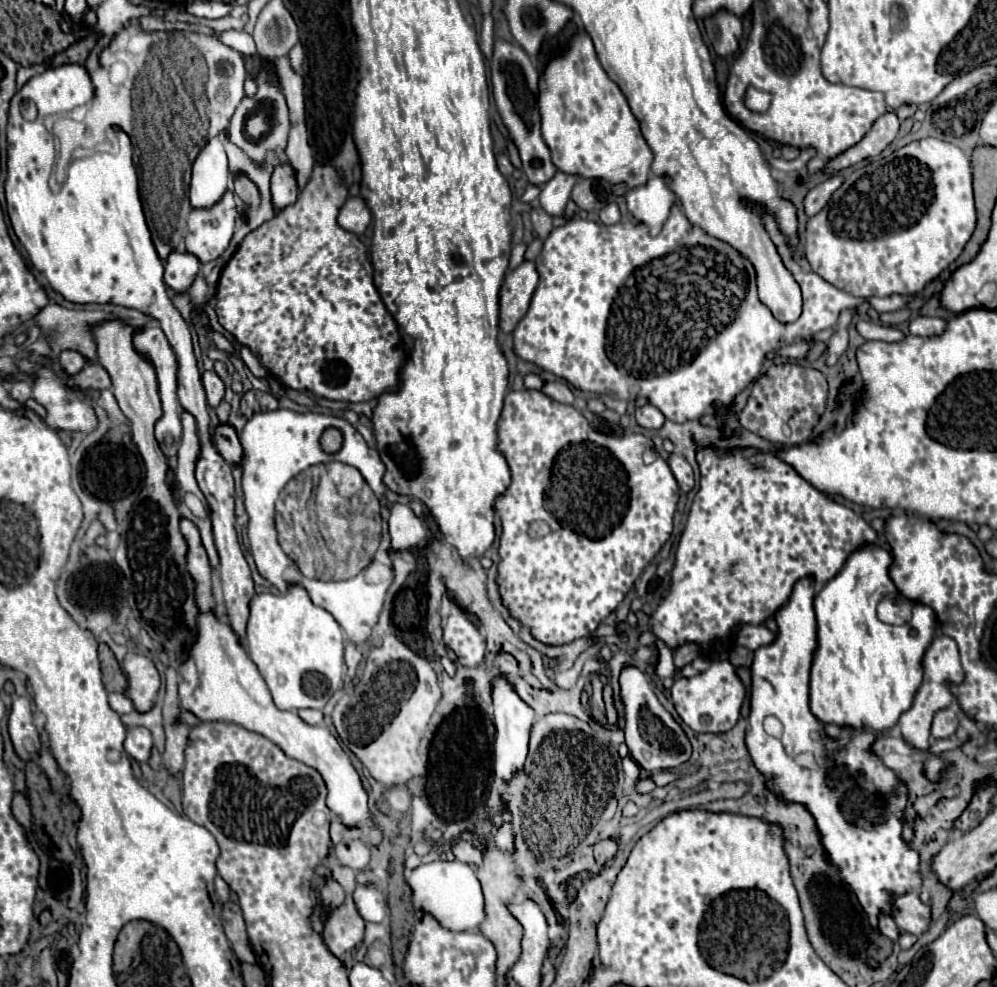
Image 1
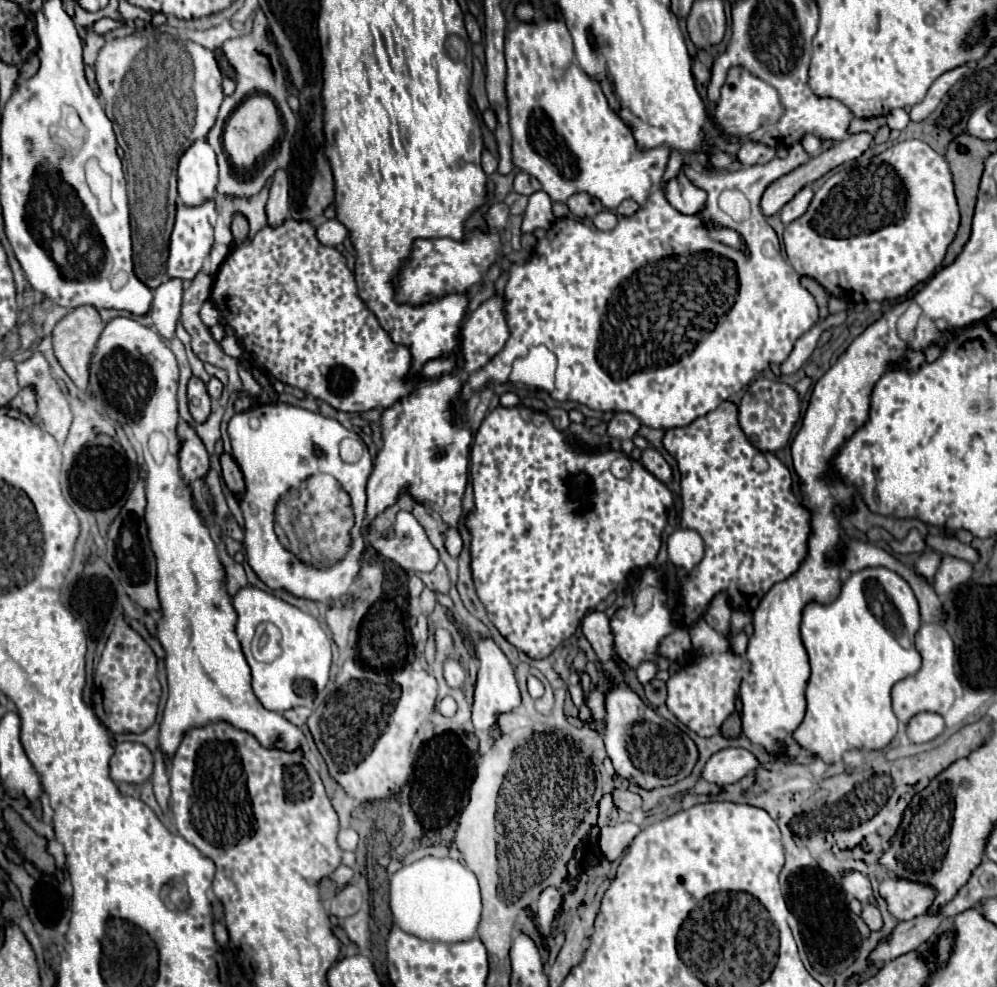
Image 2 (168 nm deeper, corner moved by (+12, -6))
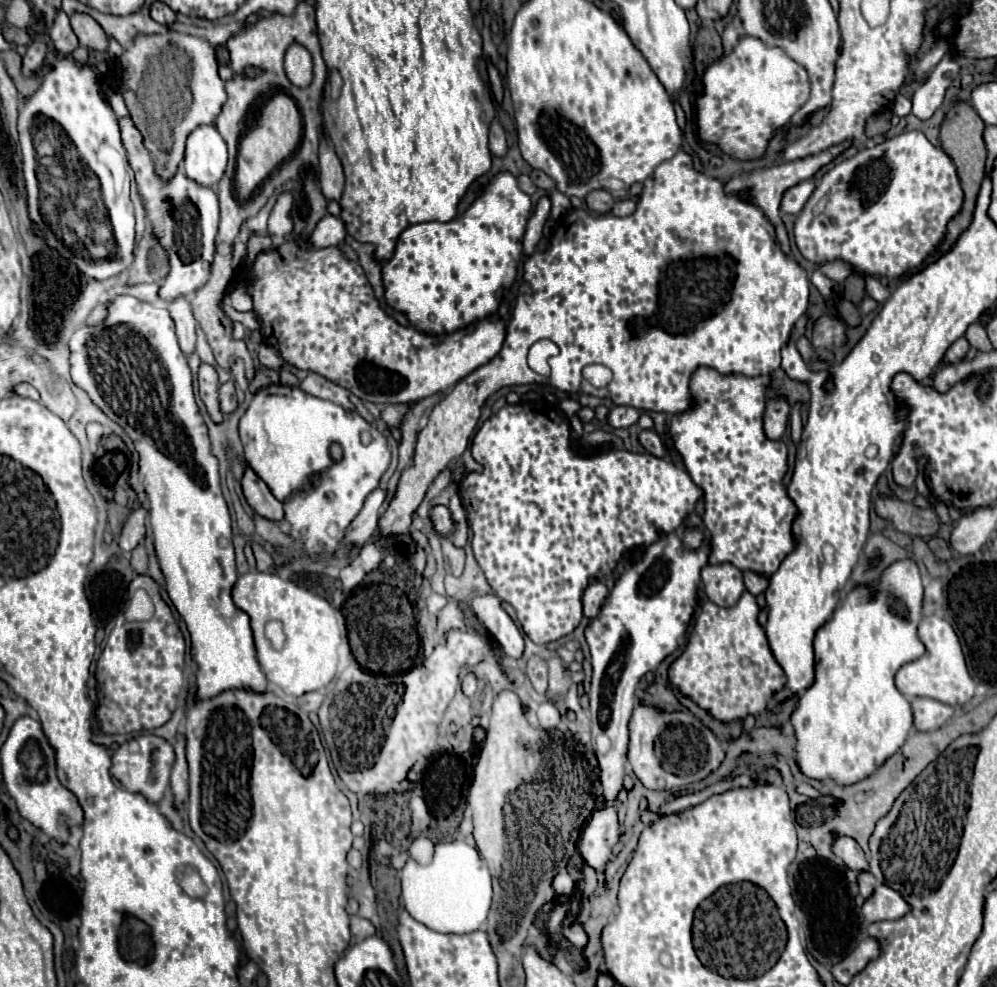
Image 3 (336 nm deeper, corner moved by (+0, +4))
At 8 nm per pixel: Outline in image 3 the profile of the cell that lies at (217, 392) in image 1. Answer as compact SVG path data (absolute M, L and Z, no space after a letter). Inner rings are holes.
M200 364L198 372L198 382L200 382L200 398L206 404L206 410L214 422L222 422L224 414L220 410L220 400L218 400L218 374L210 364Z

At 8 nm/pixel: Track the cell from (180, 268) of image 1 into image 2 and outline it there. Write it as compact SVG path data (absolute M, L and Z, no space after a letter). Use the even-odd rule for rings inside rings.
M168 280L158 290L154 290L152 300L152 324L160 336L172 340L176 336L176 324L180 320L180 302L182 302L182 282Z

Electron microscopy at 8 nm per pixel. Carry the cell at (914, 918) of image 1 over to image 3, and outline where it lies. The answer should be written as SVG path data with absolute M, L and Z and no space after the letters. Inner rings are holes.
M838 838L834 842L834 852L836 852L836 856L840 856L840 860L846 864L846 868L854 870L856 874L868 872L868 858L866 858L864 850L856 844L856 840Z

